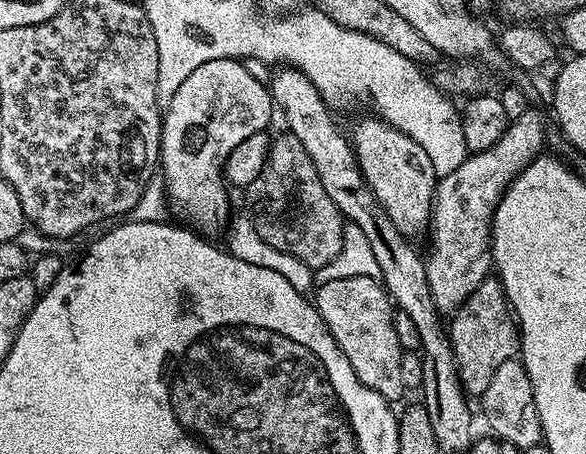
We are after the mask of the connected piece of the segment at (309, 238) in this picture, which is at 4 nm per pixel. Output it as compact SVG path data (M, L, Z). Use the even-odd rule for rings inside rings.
M282 132L269 144L269 155L263 164L263 172L253 181L251 187L253 202L257 206L265 206L265 219L260 219L259 229L263 240L271 244L271 248L279 248L279 252L287 252L295 256L295 260L303 260L310 270L322 270L343 248L346 219L337 210L336 204L327 196L327 188L323 188L323 180L319 180L319 172L315 172L315 164L311 164L311 156L307 156L307 148L299 144L295 135Z

